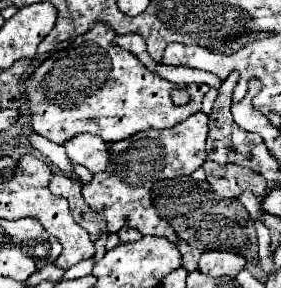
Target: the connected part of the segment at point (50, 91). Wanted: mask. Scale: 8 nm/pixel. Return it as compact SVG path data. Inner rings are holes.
M95 22L95 26L79 36L79 44L73 44L65 48L65 54L53 54L45 62L39 64L39 68L25 80L25 96L29 102L31 110L31 122L35 134L47 136L47 140L55 144L63 144L69 138L77 134L95 134L101 136L105 142L117 142L123 138L129 138L137 134L139 130L147 128L171 128L177 122L183 122L191 114L201 110L201 100L209 86L205 84L187 84L187 86L177 86L165 78L159 78L157 74L149 72L131 52L123 50L121 46L113 44L115 40L115 30L107 26L105 22ZM183 88L189 92L191 102L177 106L171 100L171 90Z

